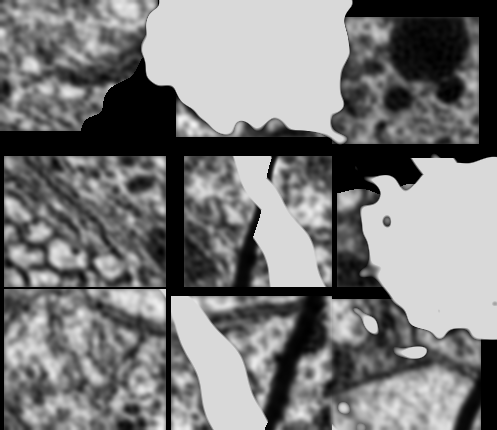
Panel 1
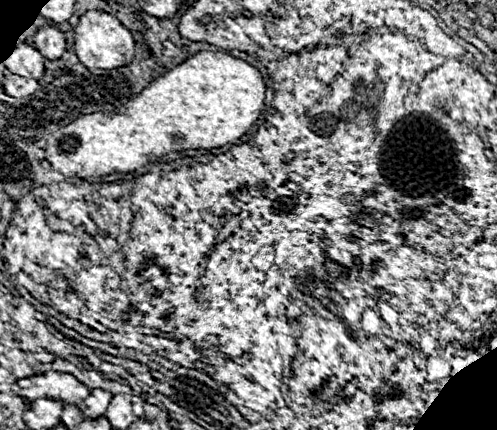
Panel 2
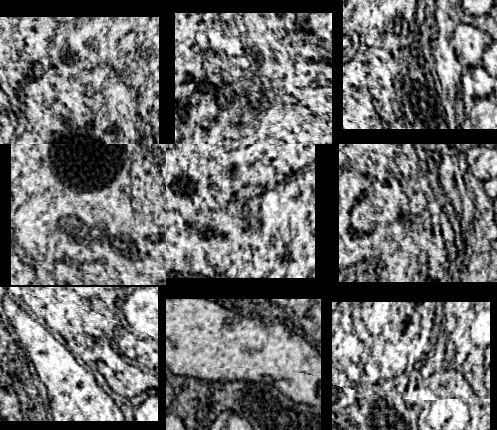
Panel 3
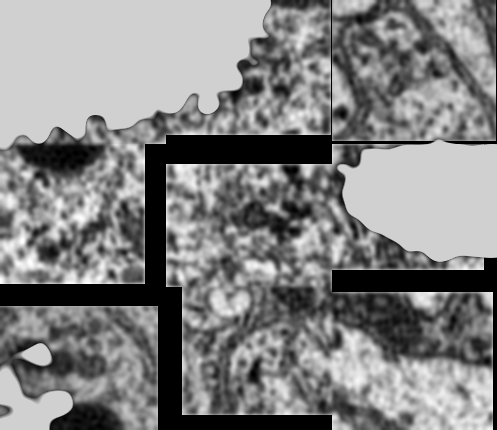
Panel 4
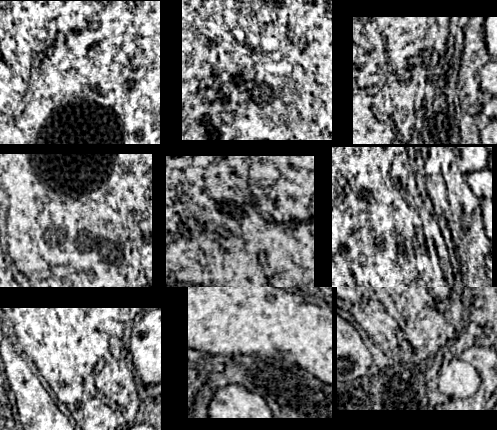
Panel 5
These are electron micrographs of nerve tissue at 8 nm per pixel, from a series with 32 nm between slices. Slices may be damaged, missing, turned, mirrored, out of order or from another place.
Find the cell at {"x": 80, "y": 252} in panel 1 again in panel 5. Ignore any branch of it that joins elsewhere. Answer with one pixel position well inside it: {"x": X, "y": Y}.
{"x": 471, "y": 155}

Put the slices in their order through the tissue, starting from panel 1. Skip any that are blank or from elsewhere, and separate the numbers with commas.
1, 2, 3, 4, 5

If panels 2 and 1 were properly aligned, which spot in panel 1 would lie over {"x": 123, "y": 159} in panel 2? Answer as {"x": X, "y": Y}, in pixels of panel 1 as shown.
{"x": 151, "y": 310}

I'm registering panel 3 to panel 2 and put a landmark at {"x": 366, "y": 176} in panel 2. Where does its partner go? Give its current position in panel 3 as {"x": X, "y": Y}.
{"x": 131, "y": 173}

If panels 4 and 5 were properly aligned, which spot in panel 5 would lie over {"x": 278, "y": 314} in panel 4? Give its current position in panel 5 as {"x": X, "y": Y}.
{"x": 412, "y": 368}

